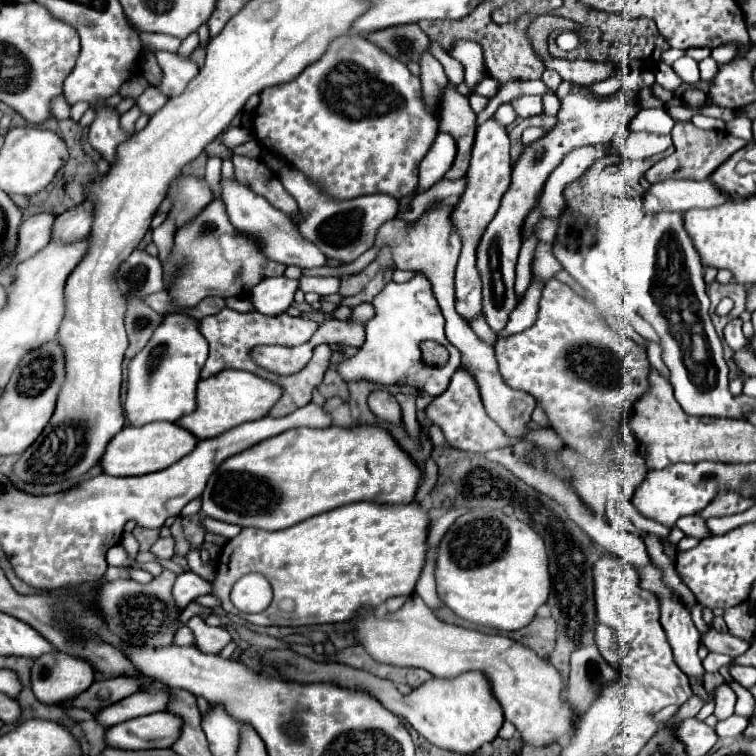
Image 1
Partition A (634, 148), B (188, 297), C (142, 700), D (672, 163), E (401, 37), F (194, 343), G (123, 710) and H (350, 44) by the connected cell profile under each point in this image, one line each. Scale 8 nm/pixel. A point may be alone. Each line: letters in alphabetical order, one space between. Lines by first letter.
A
B
C G
D
E
F
H

